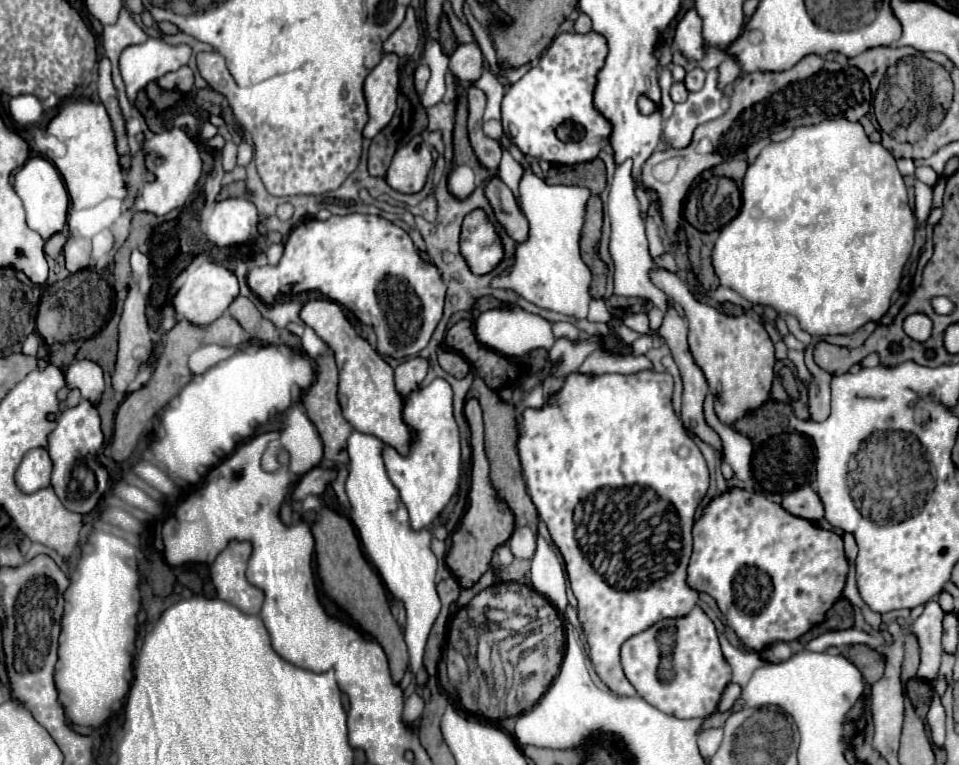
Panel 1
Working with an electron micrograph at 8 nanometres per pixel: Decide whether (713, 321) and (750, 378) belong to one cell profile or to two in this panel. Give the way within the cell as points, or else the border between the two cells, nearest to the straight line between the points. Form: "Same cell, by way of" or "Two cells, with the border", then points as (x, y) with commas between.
Same cell, by way of (724, 343), (745, 371)

